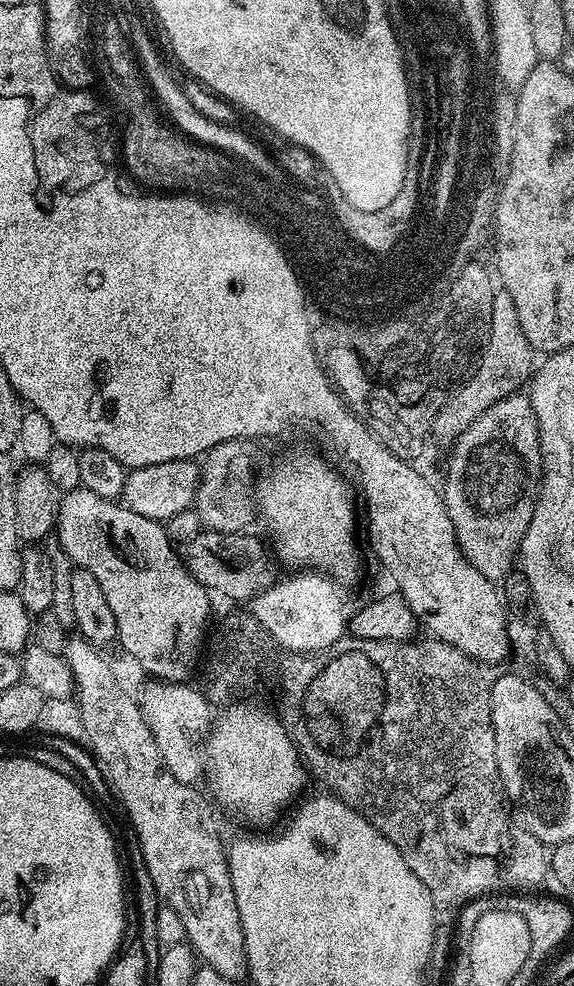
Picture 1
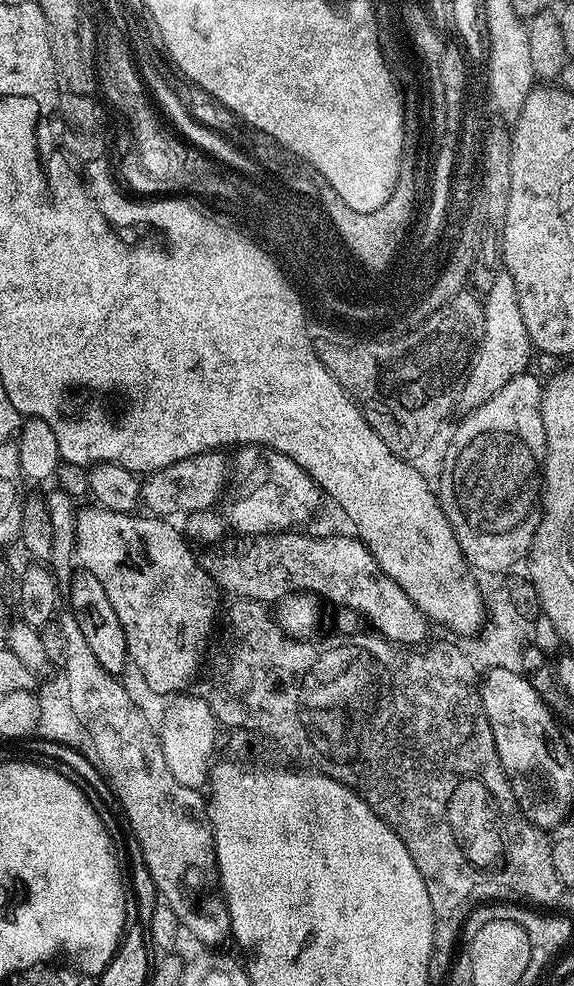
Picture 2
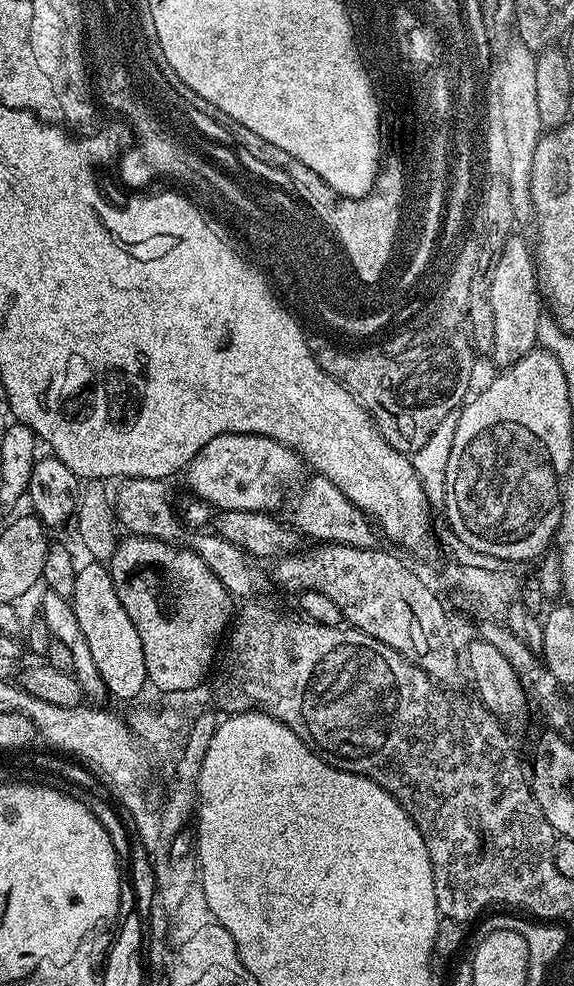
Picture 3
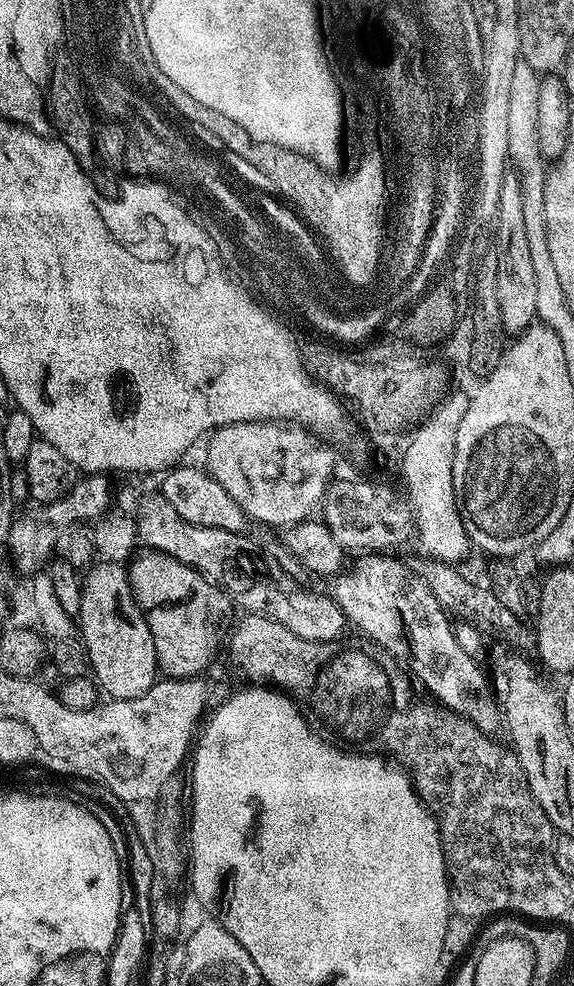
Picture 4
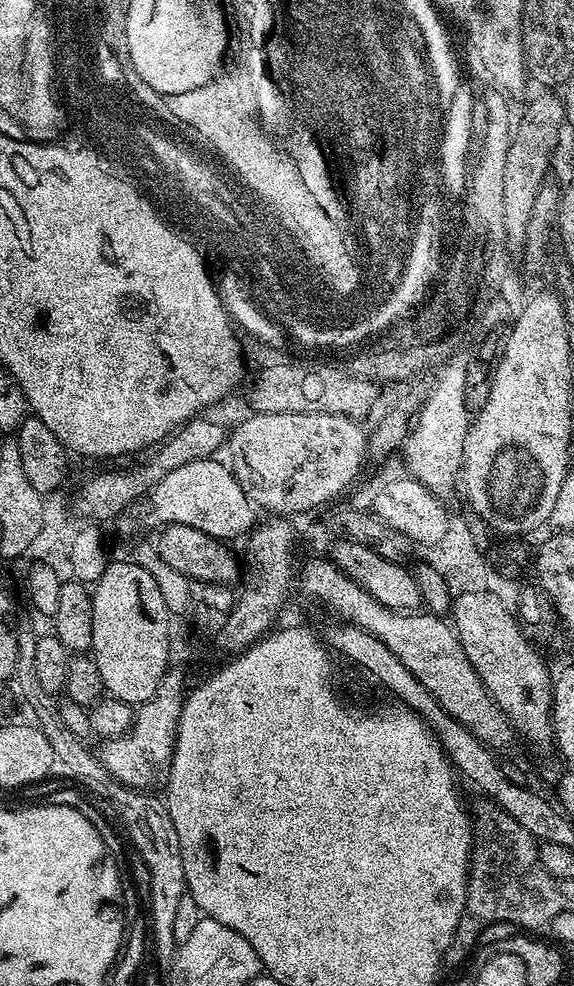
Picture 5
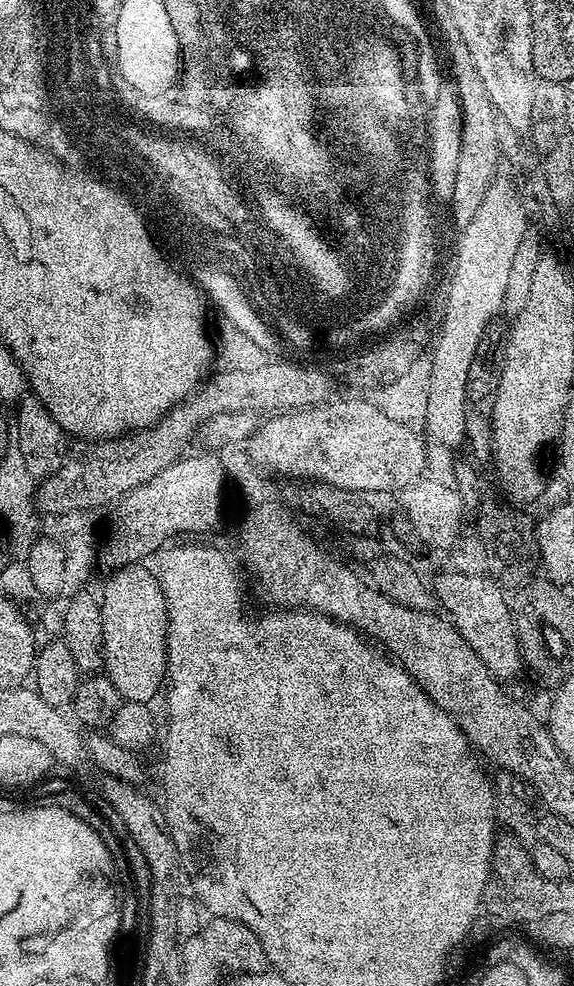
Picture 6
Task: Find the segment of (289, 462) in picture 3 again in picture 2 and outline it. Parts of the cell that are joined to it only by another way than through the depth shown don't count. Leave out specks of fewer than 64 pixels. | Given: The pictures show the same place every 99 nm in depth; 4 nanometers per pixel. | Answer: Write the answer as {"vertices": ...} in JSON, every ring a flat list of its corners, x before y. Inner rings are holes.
{"vertices":[[213,450,210,452,203,452,197,456,186,458,182,462,174,462,170,466,166,466,162,470,151,473,143,481,142,484,142,500,143,503,151,513,157,517,168,518,171,517,171,512,180,512,180,514,187,514,194,511,206,511,208,509,215,509,217,507,216,499,224,492,224,487,228,484,228,460,224,457,225,453,220,450]]}

